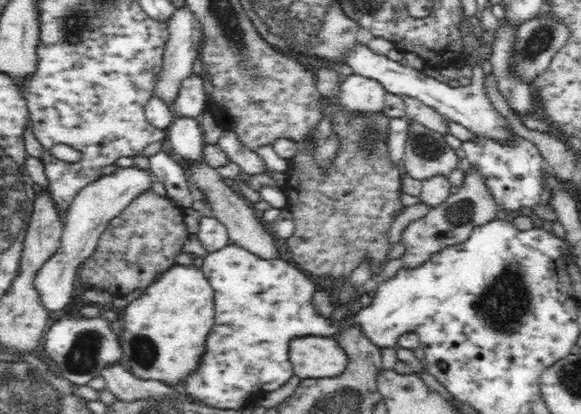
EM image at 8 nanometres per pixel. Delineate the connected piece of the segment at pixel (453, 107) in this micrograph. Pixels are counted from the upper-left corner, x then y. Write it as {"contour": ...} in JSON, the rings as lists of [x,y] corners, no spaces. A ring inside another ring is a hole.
{"contour":[[[360,44],[352,52],[348,52],[346,64],[352,68],[354,74],[378,81],[379,85],[382,85],[391,94],[420,100],[424,105],[434,108],[440,115],[464,126],[478,137],[484,137],[502,143],[502,145],[511,142],[512,128],[510,128],[508,120],[494,108],[492,102],[486,96],[484,91],[485,74],[480,63],[474,57],[468,57],[465,62],[465,66],[472,68],[472,84],[470,86],[456,86],[456,88],[425,76],[414,68],[402,66],[402,64],[390,60],[384,54],[374,54],[374,51],[370,50],[367,44],[366,46]]]}

